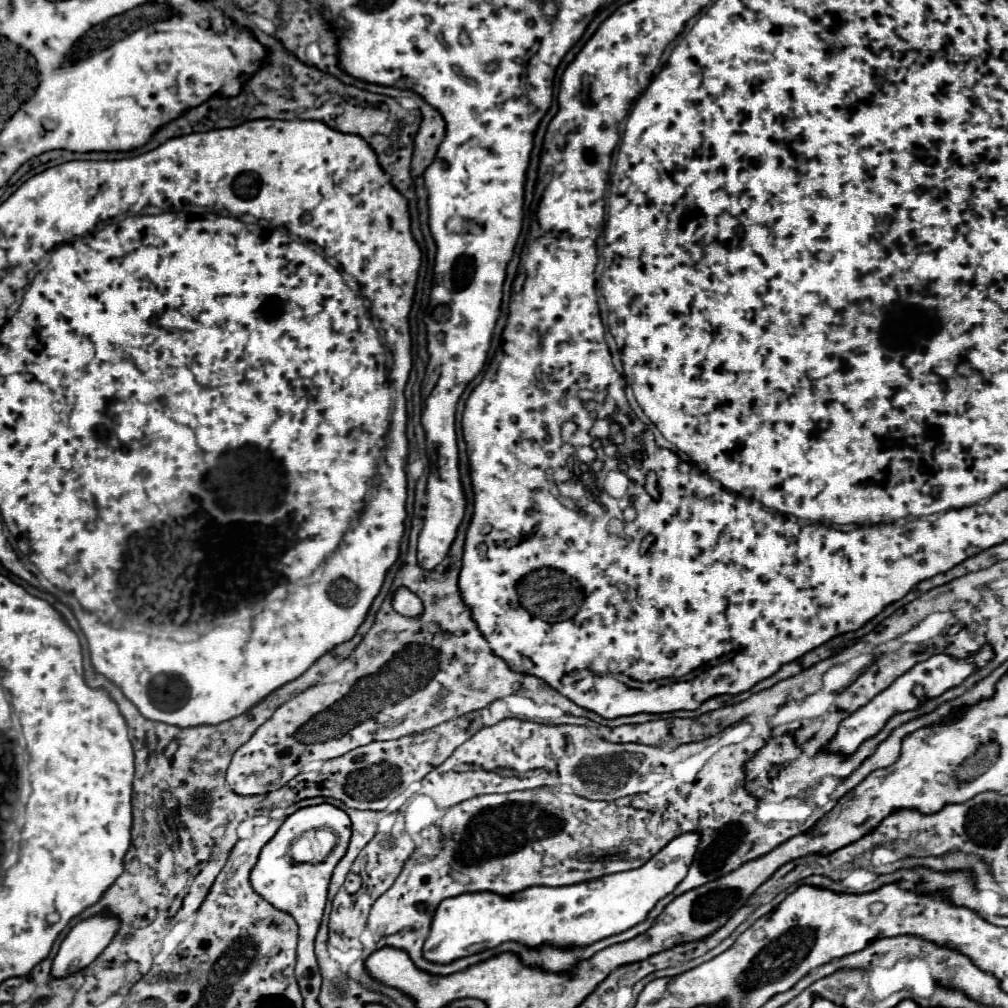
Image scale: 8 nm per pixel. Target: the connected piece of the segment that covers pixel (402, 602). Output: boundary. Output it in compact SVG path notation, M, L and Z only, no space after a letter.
M399 588L395 592L393 608L395 608L395 612L399 612L401 616L407 616L407 618L419 618L423 614L423 602L415 594L411 594L407 588Z

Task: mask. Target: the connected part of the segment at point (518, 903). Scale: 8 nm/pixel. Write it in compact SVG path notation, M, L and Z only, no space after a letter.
M685 832L673 838L641 868L609 874L599 880L573 886L531 886L527 888L527 898L501 896L495 892L467 892L447 898L443 904L439 904L433 916L431 934L423 948L425 956L431 962L447 964L455 958L469 956L471 944L479 942L487 944L489 948L509 940L523 942L531 948L541 944L567 948L587 946L601 938L619 934L643 922L657 900L673 892L673 888L685 878L687 868L691 866L697 852L699 840L699 832Z

